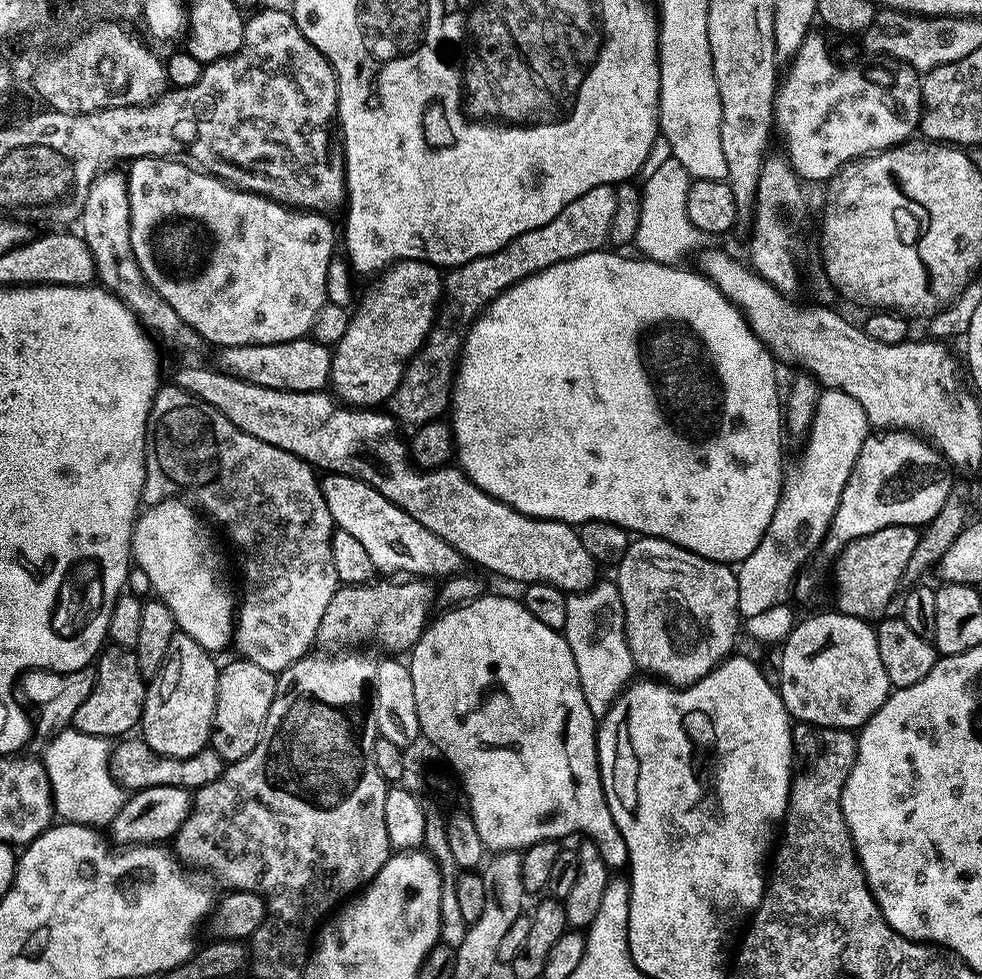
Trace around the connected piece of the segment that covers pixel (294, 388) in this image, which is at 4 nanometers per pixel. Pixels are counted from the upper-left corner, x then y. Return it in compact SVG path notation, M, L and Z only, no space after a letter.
M312 339L220 348L218 367L227 376L245 380L254 386L283 392L319 392L329 383L332 375L332 348Z

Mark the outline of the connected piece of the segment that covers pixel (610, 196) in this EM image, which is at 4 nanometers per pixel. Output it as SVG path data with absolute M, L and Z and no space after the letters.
M611 184L594 186L594 190L586 190L586 194L582 194L582 198L574 198L574 202L570 202L565 208L558 210L558 214L554 214L554 218L550 218L550 222L546 222L534 230L526 230L526 234L518 234L518 238L514 238L506 246L494 250L494 254L479 256L470 262L460 264L457 268L451 269L443 277L442 307L439 309L436 322L432 325L426 339L424 339L423 346L418 349L415 356L412 357L412 361L408 363L408 368L404 371L404 377L396 392L392 395L390 401L391 415L395 416L397 421L408 430L418 429L426 422L441 419L450 408L452 382L456 375L458 357L464 346L464 334L468 325L497 296L501 296L510 286L514 286L527 276L546 270L558 262L566 262L570 258L578 258L582 254L601 251L607 245L604 243L607 242L608 236L610 240L613 235L612 223L614 222L615 213L615 187Z

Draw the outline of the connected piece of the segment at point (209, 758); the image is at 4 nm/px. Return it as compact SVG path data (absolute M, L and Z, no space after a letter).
M143 738L132 739L121 739L111 749L109 758L109 770L117 783L125 790L139 790L150 786L178 786L195 790L202 786L210 786L210 782L217 780L226 767L222 754L218 754L211 746L203 748L190 758L166 758L162 754L150 750L150 746L146 746Z

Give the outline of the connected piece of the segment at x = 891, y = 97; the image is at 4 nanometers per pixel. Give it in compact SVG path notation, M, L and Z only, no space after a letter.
M810 34L802 42L798 54L787 65L788 73L786 73L785 76L783 73L782 79L779 81L776 89L776 118L774 128L778 136L780 132L781 138L784 139L785 150L783 149L783 151L786 153L788 163L791 164L796 175L804 182L809 182L808 180L827 182L836 175L836 172L842 165L849 164L851 160L859 160L861 156L867 156L873 152L886 152L888 149L893 148L895 144L902 144L905 140L913 139L914 133L920 126L920 109L922 107L920 102L921 77L909 64L888 62L885 63L885 68L843 68L843 66L832 57L832 52L828 49L827 42L824 41L822 37L816 35L817 34Z

